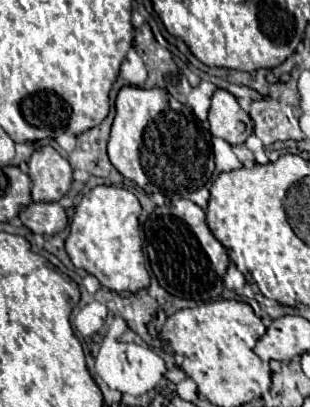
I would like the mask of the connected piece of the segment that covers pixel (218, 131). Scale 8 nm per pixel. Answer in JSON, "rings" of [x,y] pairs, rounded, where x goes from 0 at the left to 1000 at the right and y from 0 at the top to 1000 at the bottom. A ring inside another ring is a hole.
{"rings":[[[706,216],[681,241],[674,319],[687,334],[719,339],[758,359],[784,354],[816,329],[816,300],[803,280],[765,256],[758,236]]]}

